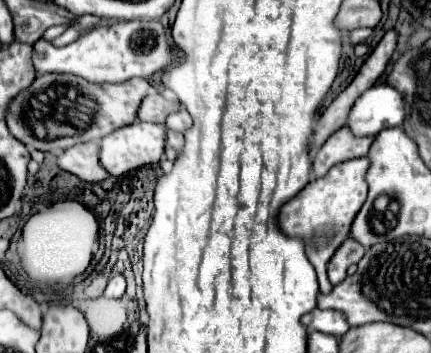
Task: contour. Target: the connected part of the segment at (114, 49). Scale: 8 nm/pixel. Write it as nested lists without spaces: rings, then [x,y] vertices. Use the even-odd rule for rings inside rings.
[[[120,21],[116,25],[98,25],[80,35],[74,43],[56,49],[52,43],[38,39],[32,51],[36,73],[72,73],[92,83],[120,83],[132,77],[148,79],[156,71],[164,71],[176,63],[160,21]]]

